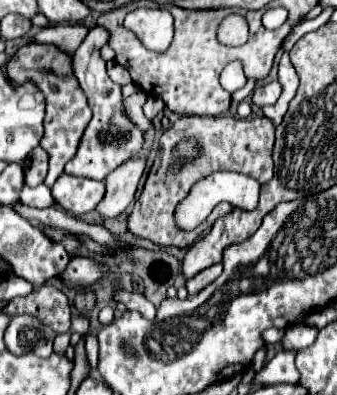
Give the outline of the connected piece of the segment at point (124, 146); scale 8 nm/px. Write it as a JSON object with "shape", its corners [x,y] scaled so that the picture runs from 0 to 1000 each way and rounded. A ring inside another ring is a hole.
{"shape":[[[297,66],[273,71],[255,101],[237,111],[214,147],[220,192],[249,228],[261,263],[273,273],[273,304],[249,329],[226,395],[196,415],[196,435],[214,446],[255,446],[279,456],[309,456],[332,430],[362,420],[374,405],[404,400],[404,390],[427,370],[427,334],[374,294],[368,284],[368,248],[356,213],[338,213],[315,187],[315,157],[297,147],[303,111],[320,106],[320,81]]]}

